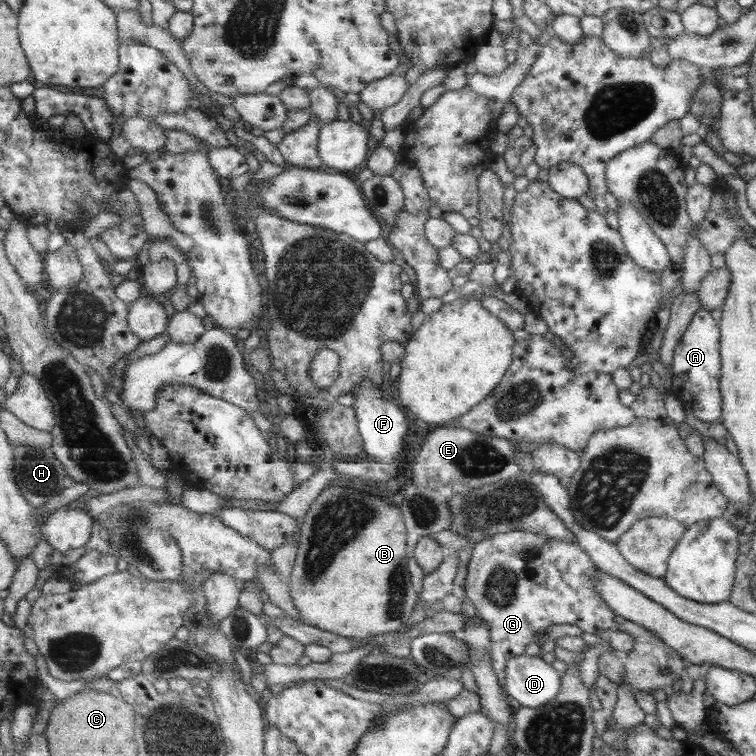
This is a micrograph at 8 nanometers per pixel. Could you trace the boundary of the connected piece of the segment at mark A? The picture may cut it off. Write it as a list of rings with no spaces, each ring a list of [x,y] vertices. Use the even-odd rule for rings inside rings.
[[[697,309],[687,325],[686,332],[678,338],[670,363],[672,377],[668,392],[680,400],[685,413],[695,416],[701,422],[716,422],[721,414],[721,397],[718,391],[719,337],[718,325],[709,315],[709,311]]]

